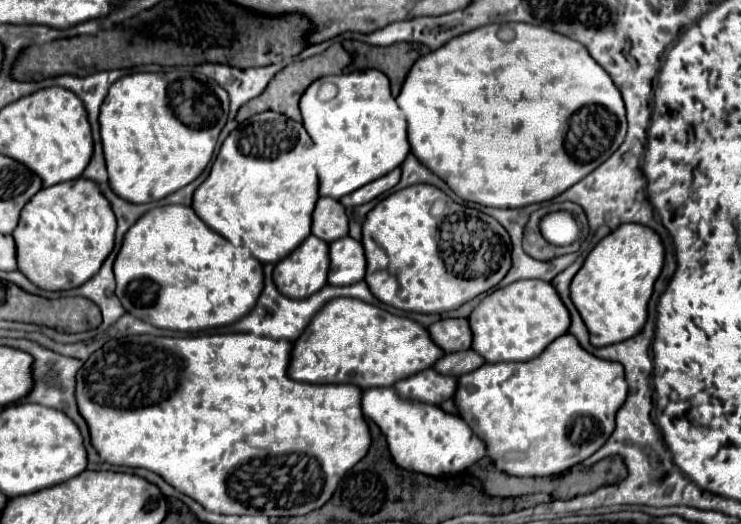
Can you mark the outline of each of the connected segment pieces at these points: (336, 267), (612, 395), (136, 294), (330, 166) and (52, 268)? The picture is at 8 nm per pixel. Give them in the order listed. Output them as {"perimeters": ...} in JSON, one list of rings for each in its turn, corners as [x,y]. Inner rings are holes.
{"perimeters":[[[[342,237],[330,243],[330,285],[350,285],[364,279],[366,259],[362,243],[352,237]]],[[[562,335],[558,337],[556,341],[552,341],[544,351],[542,355],[534,357],[532,361],[524,361],[524,363],[486,363],[482,365],[480,369],[472,371],[472,373],[466,373],[462,377],[458,377],[458,391],[454,393],[454,405],[456,405],[456,413],[466,421],[466,425],[484,441],[486,445],[486,453],[488,453],[488,459],[492,461],[492,465],[506,473],[506,475],[512,475],[512,477],[538,477],[538,475],[558,475],[566,469],[570,469],[572,465],[576,463],[582,463],[586,457],[590,457],[592,453],[596,453],[604,443],[606,439],[610,437],[610,433],[614,431],[614,417],[616,417],[616,411],[618,407],[624,403],[628,395],[628,387],[626,387],[626,381],[624,381],[624,369],[620,363],[614,363],[614,361],[606,361],[606,359],[598,359],[590,353],[586,353],[572,335]]],[[[186,205],[154,207],[142,215],[142,219],[138,219],[124,235],[122,249],[114,261],[114,275],[116,297],[128,313],[148,321],[154,327],[184,333],[196,333],[238,321],[254,307],[264,283],[262,263],[254,259],[242,243],[236,241],[234,245],[206,227],[194,209]]],[[[366,69],[316,79],[300,99],[300,113],[316,147],[316,153],[311,153],[313,149],[310,145],[308,157],[318,175],[318,199],[340,199],[352,193],[400,167],[410,153],[406,119],[394,101],[388,77],[382,71]],[[324,81],[330,81],[338,87],[336,97],[330,101],[318,99],[318,89]]],[[[78,177],[74,181],[46,187],[38,191],[38,195],[34,195],[34,199],[30,199],[30,203],[22,209],[22,219],[12,233],[18,251],[18,271],[44,291],[76,289],[98,273],[100,265],[114,249],[114,233],[116,217],[110,209],[110,203],[100,195],[94,181]]]]}

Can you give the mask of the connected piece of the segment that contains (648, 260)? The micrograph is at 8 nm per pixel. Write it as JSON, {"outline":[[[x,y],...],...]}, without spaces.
{"outline":[[[620,225],[608,233],[586,257],[570,283],[570,299],[590,333],[594,347],[606,347],[634,337],[648,317],[648,299],[664,265],[660,237],[644,225]]]}

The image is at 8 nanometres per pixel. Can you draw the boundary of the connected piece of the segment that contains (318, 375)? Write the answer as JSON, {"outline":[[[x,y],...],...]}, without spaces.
{"outline":[[[342,297],[326,303],[318,311],[318,315],[314,315],[306,331],[294,341],[288,377],[294,381],[306,381],[306,383],[350,383],[360,389],[392,387],[396,381],[406,379],[418,371],[424,371],[426,367],[432,367],[442,355],[444,351],[440,347],[434,347],[428,331],[416,321],[392,315],[360,299]]]}

